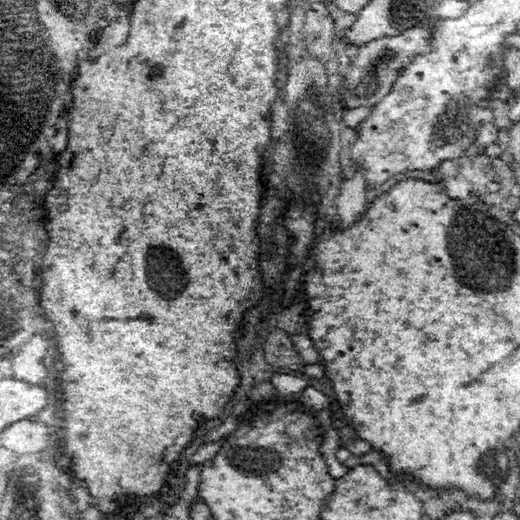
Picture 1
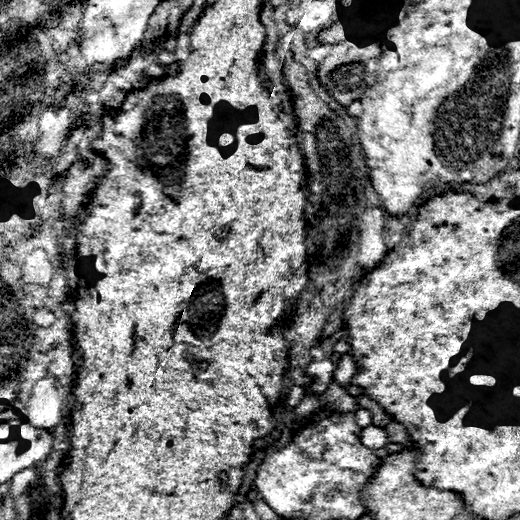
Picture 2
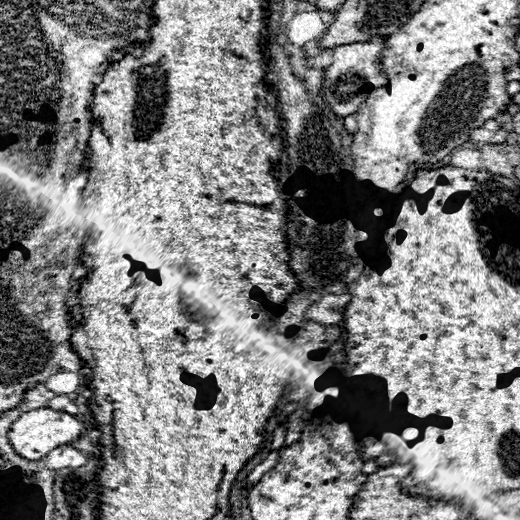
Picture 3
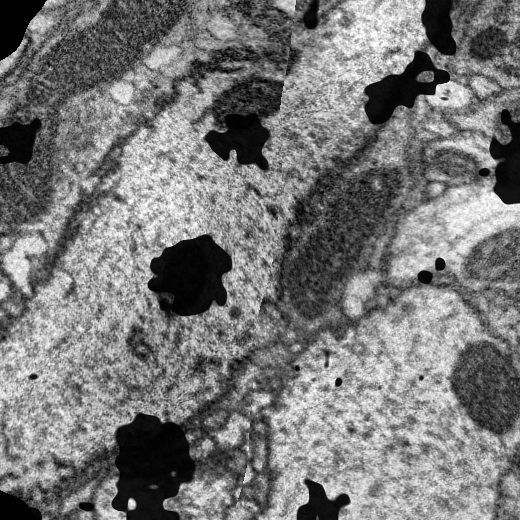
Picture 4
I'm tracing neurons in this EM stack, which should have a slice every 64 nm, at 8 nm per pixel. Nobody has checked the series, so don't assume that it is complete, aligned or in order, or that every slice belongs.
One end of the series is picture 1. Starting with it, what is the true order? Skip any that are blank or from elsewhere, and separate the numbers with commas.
1, 3, 4, 2

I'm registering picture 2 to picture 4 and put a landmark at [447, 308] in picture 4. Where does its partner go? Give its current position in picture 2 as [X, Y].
[462, 203]

